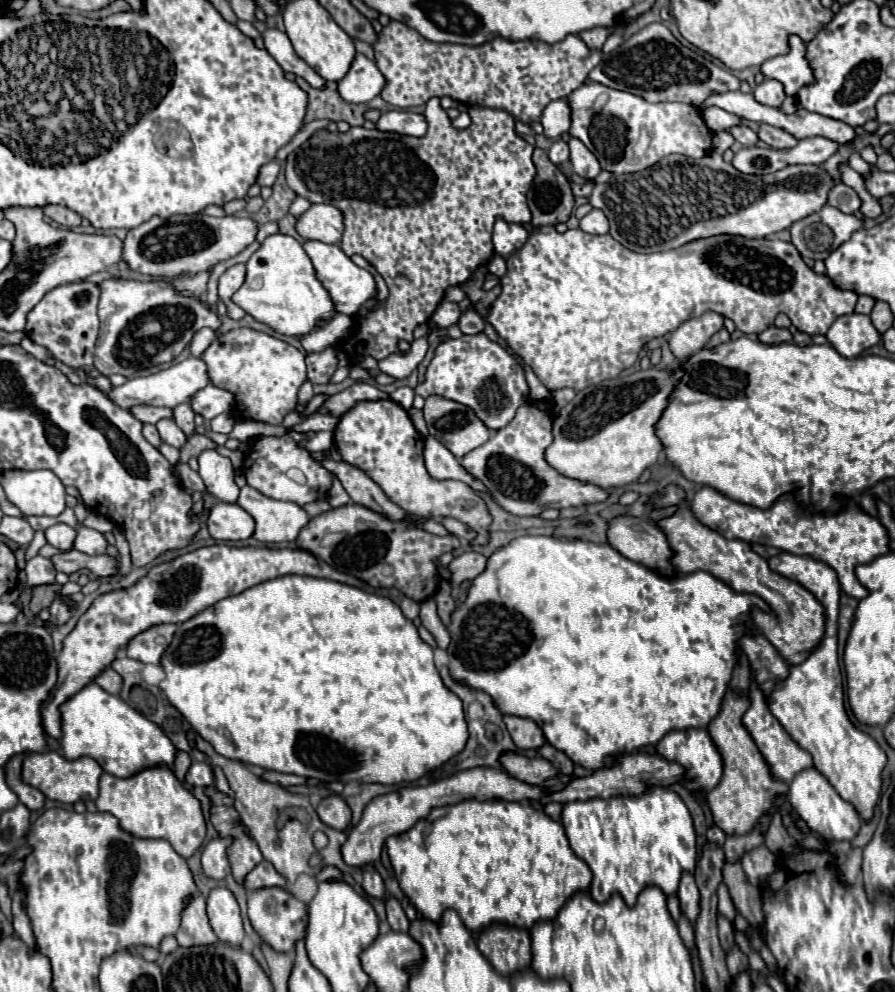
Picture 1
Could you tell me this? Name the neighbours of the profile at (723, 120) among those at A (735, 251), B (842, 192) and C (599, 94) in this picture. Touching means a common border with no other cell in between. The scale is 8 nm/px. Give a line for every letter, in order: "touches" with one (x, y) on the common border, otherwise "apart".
A: apart
B: apart
C: touches (705, 121)

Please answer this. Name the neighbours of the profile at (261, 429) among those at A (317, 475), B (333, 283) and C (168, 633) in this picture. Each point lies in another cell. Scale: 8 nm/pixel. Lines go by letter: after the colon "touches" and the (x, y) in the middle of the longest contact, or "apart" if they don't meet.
A: touches (272, 436)
B: apart
C: apart

